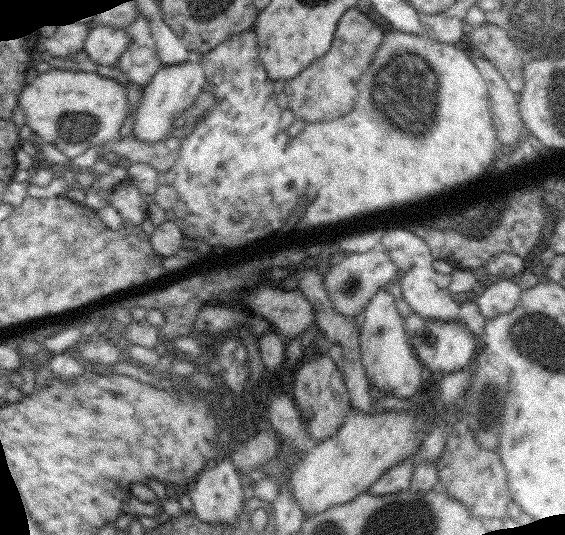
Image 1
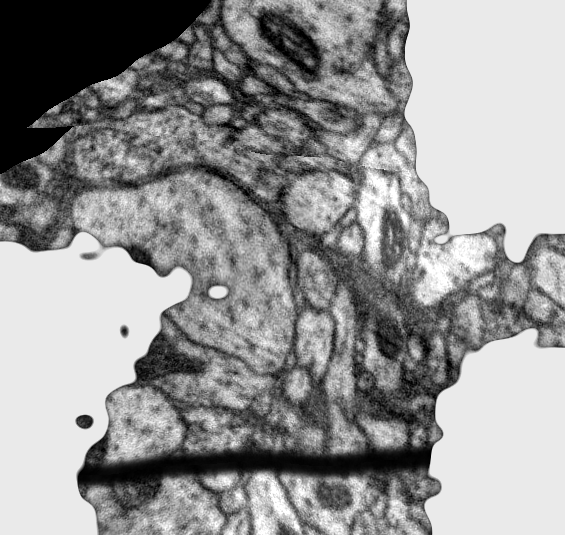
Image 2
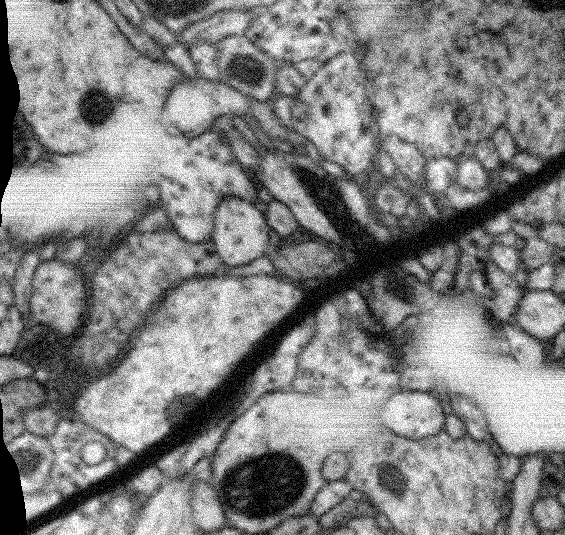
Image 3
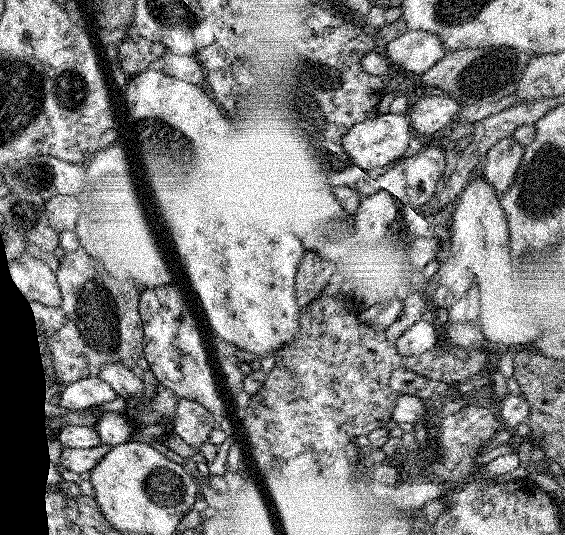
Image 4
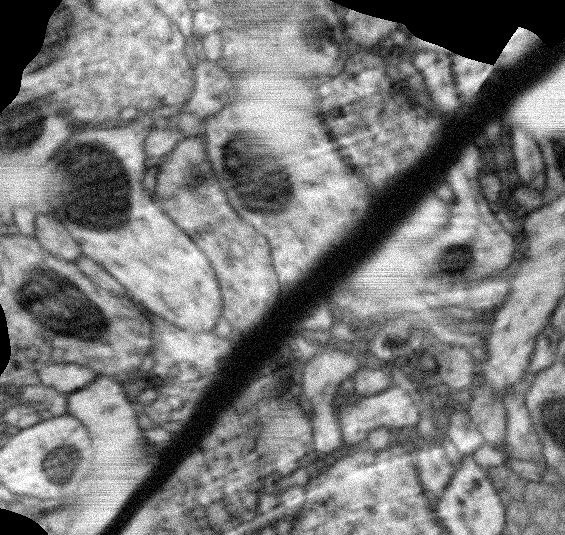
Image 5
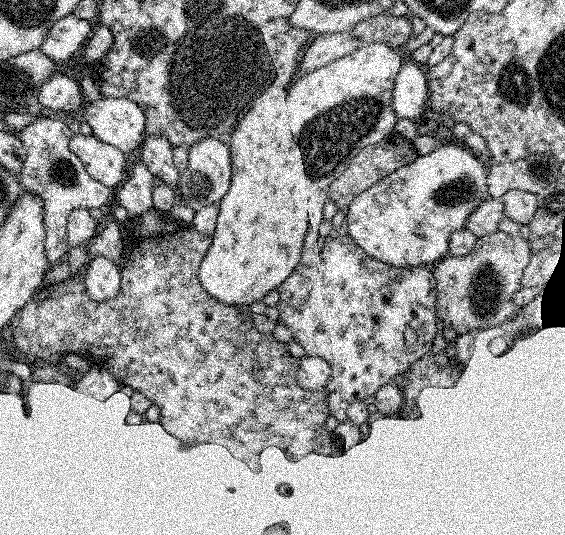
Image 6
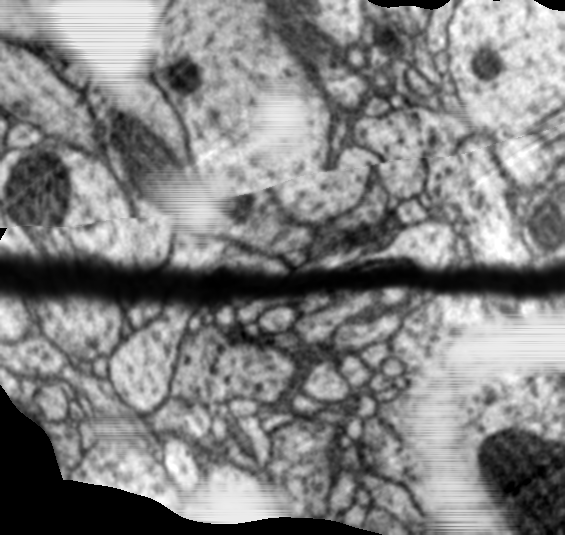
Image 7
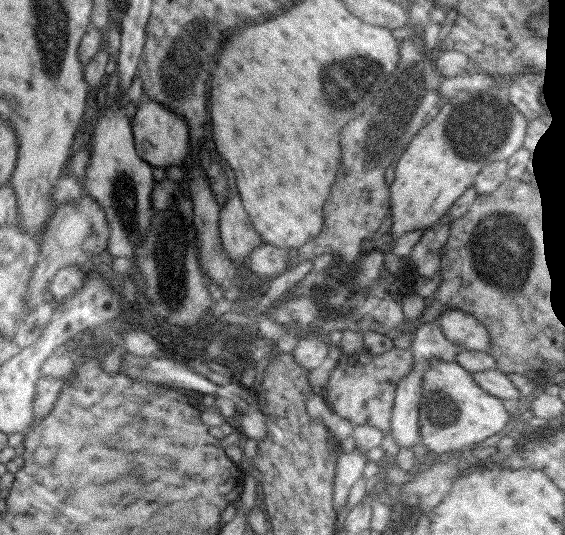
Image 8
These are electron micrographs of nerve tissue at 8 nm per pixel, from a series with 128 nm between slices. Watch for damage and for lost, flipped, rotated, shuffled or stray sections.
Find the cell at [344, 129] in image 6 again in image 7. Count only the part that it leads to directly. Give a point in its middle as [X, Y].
[253, 114]

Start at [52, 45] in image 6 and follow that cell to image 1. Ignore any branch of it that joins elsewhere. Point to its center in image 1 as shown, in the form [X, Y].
[500, 298]

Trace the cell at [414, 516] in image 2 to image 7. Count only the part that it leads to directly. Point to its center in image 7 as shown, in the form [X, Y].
[300, 474]

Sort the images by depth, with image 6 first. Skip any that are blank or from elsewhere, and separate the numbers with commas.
6, 4, 1, 5, 8, 2, 3, 7

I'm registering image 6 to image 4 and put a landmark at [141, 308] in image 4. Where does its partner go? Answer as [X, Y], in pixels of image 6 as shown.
[436, 285]

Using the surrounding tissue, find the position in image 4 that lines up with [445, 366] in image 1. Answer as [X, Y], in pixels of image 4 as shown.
[437, 127]

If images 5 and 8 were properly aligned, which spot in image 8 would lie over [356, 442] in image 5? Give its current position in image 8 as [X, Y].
[137, 385]

